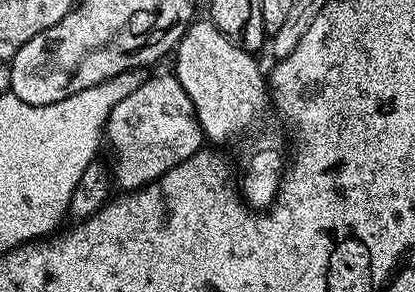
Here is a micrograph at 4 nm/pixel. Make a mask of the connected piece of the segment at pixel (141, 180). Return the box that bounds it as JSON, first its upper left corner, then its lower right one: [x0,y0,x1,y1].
[105,74,205,190]

